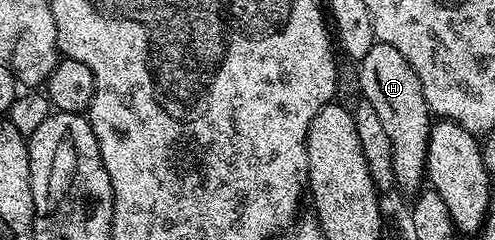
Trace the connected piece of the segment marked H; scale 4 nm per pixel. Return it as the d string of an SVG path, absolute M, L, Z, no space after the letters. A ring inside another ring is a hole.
M375 42L374 47L368 49L368 53L360 61L358 80L362 86L361 98L372 105L372 109L376 109L376 114L384 125L384 133L388 133L388 141L392 141L395 184L411 193L417 192L423 186L426 174L432 112L426 104L422 86L412 65L408 65L408 61L404 61L404 57L400 57L400 53L392 49L392 45Z

